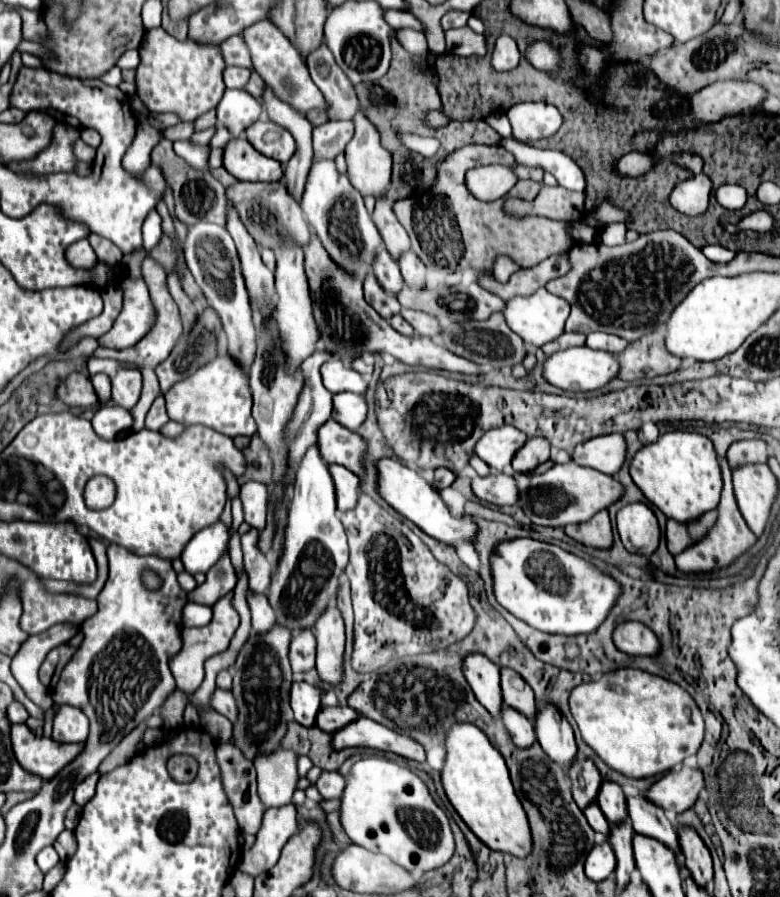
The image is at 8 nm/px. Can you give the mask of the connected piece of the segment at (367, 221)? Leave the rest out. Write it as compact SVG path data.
M321 160L311 166L301 208L309 226L313 228L313 232L317 232L321 244L329 252L331 260L347 274L365 280L365 276L373 272L371 266L377 252L383 248L383 240L363 204L363 196L349 184L349 178L345 174L337 172L333 160Z

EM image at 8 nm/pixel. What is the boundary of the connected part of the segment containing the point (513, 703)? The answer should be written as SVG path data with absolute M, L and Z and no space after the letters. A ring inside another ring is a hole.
M501 668L501 696L507 706L523 712L527 718L535 718L537 704L533 698L533 690L511 668Z

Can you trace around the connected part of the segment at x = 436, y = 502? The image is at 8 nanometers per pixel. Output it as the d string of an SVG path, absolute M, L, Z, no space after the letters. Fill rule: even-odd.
M383 458L383 460L377 462L377 492L391 508L395 508L401 516L411 520L425 534L437 538L439 542L445 542L445 544L451 544L451 546L455 546L459 540L473 542L473 536L475 536L473 518L471 516L453 518L449 514L449 508L443 504L441 496L437 494L437 490L433 488L433 484L425 482L415 470L407 468L399 460Z

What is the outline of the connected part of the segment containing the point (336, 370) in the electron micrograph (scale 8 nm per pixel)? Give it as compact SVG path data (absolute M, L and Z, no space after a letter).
M329 360L321 366L321 376L323 384L331 394L337 392L355 392L363 394L367 388L367 380L355 372L353 368L345 368L341 360Z

